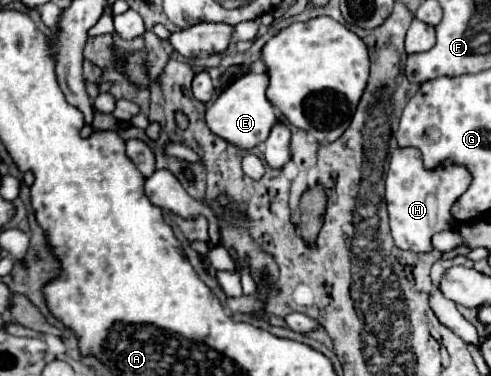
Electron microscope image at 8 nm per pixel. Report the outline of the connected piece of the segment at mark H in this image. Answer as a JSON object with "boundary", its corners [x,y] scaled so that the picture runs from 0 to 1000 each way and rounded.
{"boundary":[[[804,394],[784,473],[784,537],[804,654],[837,670],[878,670],[878,633],[886,622],[906,612],[931,612],[931,590],[919,559],[955,489],[959,463],[947,441],[894,436],[870,452],[862,441],[862,415],[853,410],[853,394]]]}

